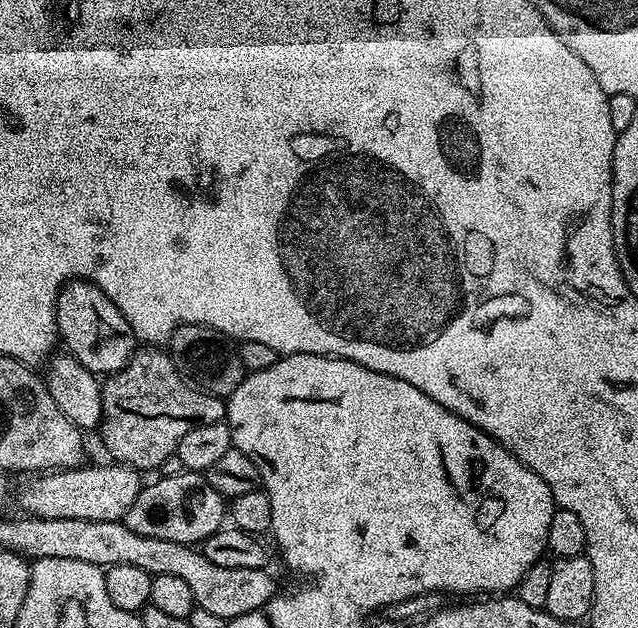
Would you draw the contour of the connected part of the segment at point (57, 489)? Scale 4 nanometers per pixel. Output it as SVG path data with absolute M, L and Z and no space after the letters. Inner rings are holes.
M107 462L108 464L96 464L93 466L93 468L88 468L89 466L81 466L78 468L65 468L63 470L52 470L49 471L47 474L41 475L39 478L41 480L36 480L33 482L33 484L28 484L25 486L24 489L20 492L20 504L22 507L24 507L23 511L28 514L35 514L39 518L82 518L83 520L119 520L123 521L124 515L127 514L127 512L130 510L130 506L134 506L134 498L138 498L138 494L140 493L140 489L142 487L142 479L140 480L141 473L137 471L137 469L132 468L129 466L129 464L121 464L119 462Z

